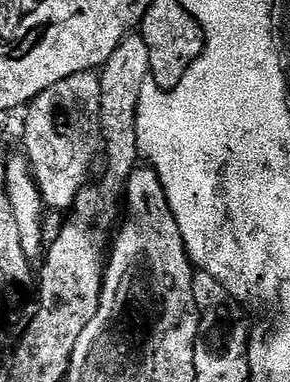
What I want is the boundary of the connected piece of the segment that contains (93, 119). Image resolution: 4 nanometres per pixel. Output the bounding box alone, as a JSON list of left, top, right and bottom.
[24,70,103,208]

